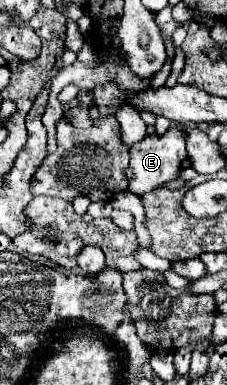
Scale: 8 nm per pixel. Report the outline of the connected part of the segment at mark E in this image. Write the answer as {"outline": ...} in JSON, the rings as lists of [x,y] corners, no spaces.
{"outline":[[[172,124],[162,136],[158,134],[148,134],[142,142],[136,142],[136,146],[130,148],[130,164],[126,168],[126,178],[128,178],[128,190],[142,196],[164,182],[172,180],[180,172],[180,164],[186,158],[186,130],[182,126]]]}

